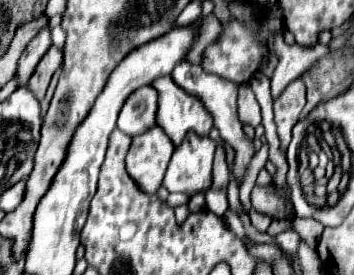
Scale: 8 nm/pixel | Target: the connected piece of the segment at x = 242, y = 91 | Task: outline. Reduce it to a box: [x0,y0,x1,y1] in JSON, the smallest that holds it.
[237,84,261,127]

